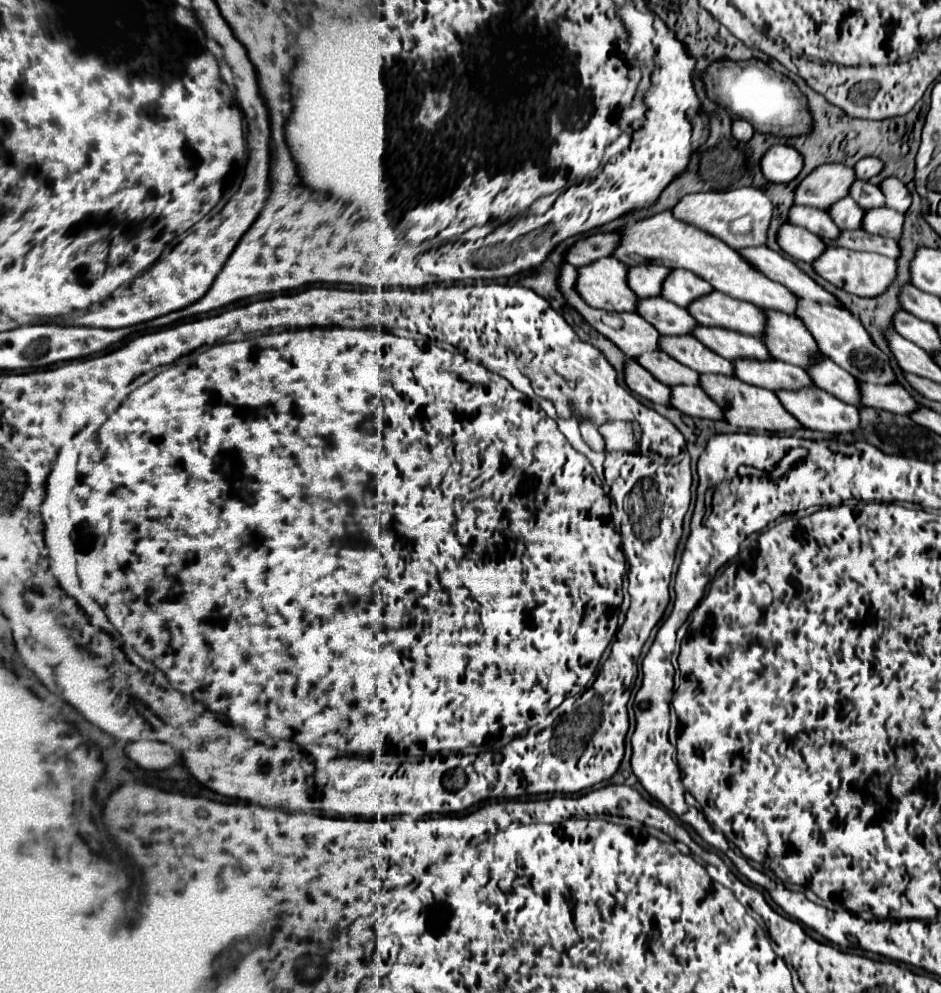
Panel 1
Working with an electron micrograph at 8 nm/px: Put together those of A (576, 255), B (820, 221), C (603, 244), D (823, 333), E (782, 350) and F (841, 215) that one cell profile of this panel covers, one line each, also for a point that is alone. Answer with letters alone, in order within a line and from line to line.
A C
B
D
E
F

